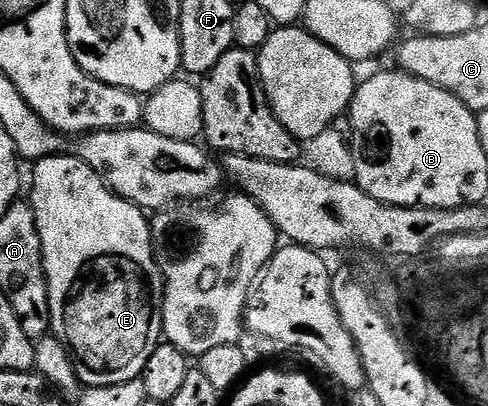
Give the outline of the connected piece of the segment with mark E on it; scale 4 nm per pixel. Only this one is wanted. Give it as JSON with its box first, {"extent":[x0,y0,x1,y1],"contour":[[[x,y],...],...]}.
{"extent":[28,154,166,388],"contour":[[[73,154],[49,156],[37,161],[33,168],[34,185],[30,188],[28,203],[34,212],[36,230],[40,234],[40,242],[42,243],[42,261],[46,271],[46,285],[50,299],[51,333],[70,352],[79,381],[86,388],[116,386],[120,382],[137,380],[148,366],[148,358],[152,358],[152,354],[164,340],[162,335],[162,303],[164,302],[166,283],[162,280],[158,258],[154,255],[154,235],[150,232],[150,220],[147,213],[131,200],[125,200],[122,196],[116,195],[96,174],[96,170],[92,170],[92,166],[88,166],[79,156]]]}

